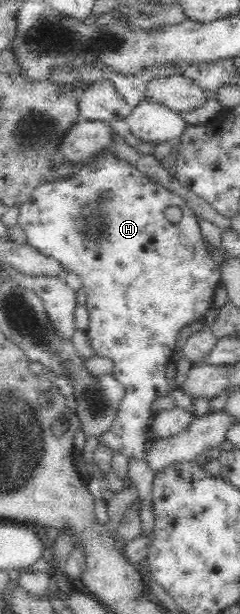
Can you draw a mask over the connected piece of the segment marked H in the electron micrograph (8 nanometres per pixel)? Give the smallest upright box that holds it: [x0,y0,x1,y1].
[18,150,223,534]

